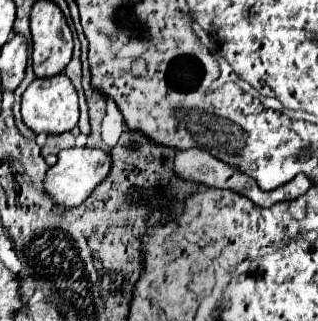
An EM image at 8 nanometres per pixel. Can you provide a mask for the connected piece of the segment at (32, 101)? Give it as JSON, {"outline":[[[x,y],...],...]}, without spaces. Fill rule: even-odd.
{"outline":[[[60,73],[60,77],[34,79],[22,95],[22,121],[28,129],[34,131],[34,135],[40,135],[40,133],[60,135],[60,133],[72,131],[78,123],[78,113],[80,111],[78,111],[76,89],[64,73]]]}

